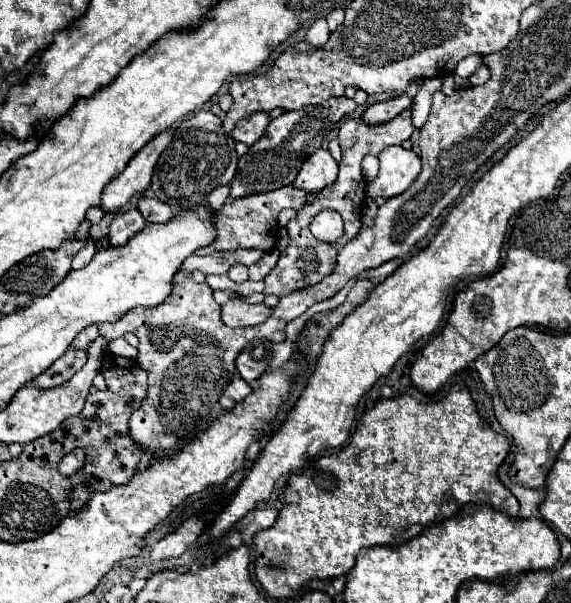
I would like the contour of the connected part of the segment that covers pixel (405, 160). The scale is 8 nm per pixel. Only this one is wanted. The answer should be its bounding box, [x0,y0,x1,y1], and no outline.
[368,147,420,197]

